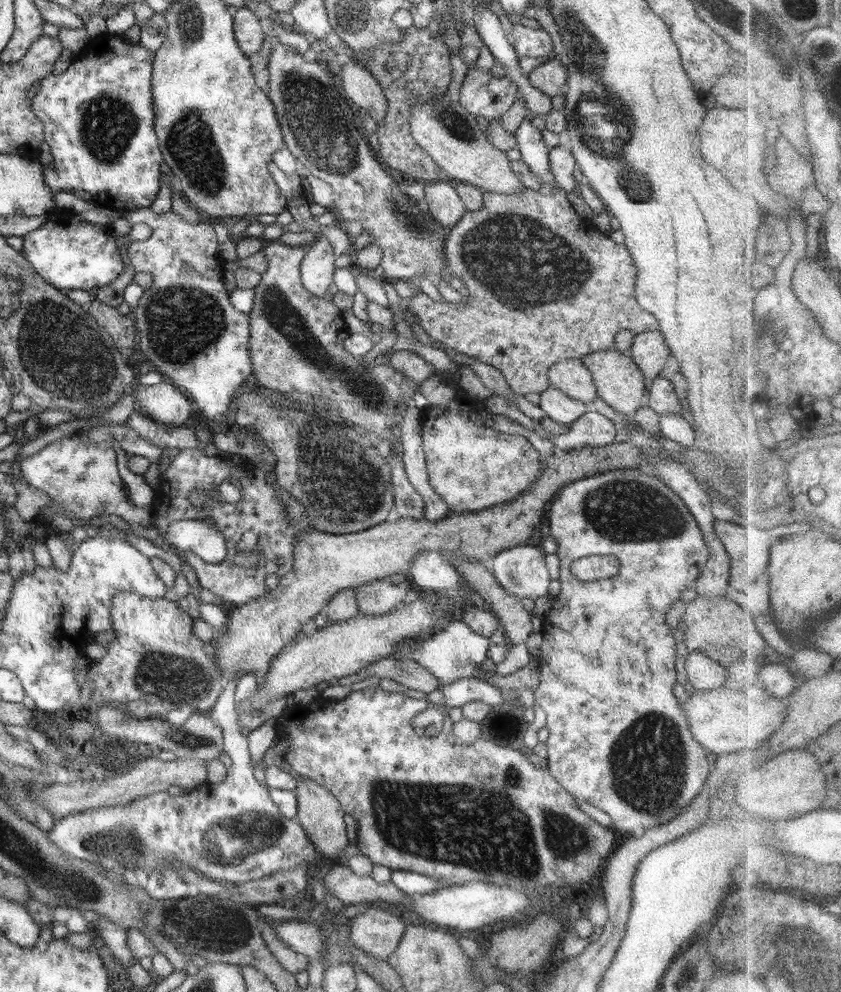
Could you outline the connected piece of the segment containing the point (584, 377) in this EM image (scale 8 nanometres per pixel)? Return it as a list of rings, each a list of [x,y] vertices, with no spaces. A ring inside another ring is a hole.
[[[581,358],[562,360],[550,367],[547,372],[550,387],[561,390],[574,400],[590,406],[597,398],[597,388],[591,372]]]

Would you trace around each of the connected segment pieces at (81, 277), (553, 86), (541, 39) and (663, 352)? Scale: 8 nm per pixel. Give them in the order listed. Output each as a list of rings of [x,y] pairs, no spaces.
[[[64,212],[56,222],[46,221],[38,230],[23,236],[21,253],[35,272],[58,291],[74,289],[91,291],[118,278],[124,271],[124,262],[108,226],[86,221],[82,216]]]
[[[551,58],[540,65],[537,65],[528,76],[530,85],[538,91],[553,98],[565,94],[567,70],[560,58]]]
[[[533,21],[513,24],[510,30],[514,37],[514,49],[519,57],[546,58],[553,52],[550,34]]]
[[[655,330],[635,335],[632,347],[626,351],[626,354],[633,358],[644,373],[644,398],[642,401],[647,403],[652,381],[666,366],[666,360],[672,352],[665,343],[663,334],[659,330]]]

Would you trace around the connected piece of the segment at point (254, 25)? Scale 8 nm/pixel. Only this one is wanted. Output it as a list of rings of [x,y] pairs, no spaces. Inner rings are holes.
[[[245,6],[239,8],[234,14],[233,30],[237,44],[246,57],[250,58],[262,49],[266,34],[263,24],[252,10]]]

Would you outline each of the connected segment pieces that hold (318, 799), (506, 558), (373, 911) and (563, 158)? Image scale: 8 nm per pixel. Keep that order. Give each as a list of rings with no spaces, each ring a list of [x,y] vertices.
[[[300,778],[294,791],[297,798],[298,820],[315,849],[326,857],[339,856],[341,858],[348,846],[348,836],[343,819],[345,812],[339,800],[328,789],[312,782],[310,778]]]
[[[518,545],[498,553],[491,569],[506,592],[535,601],[549,594],[551,580],[545,557],[542,548]]]
[[[370,907],[348,921],[350,941],[372,958],[387,961],[396,950],[408,923],[385,909]]]
[[[555,146],[549,150],[550,172],[562,190],[576,191],[579,182],[574,179],[574,170],[577,170],[577,162],[568,146]]]

